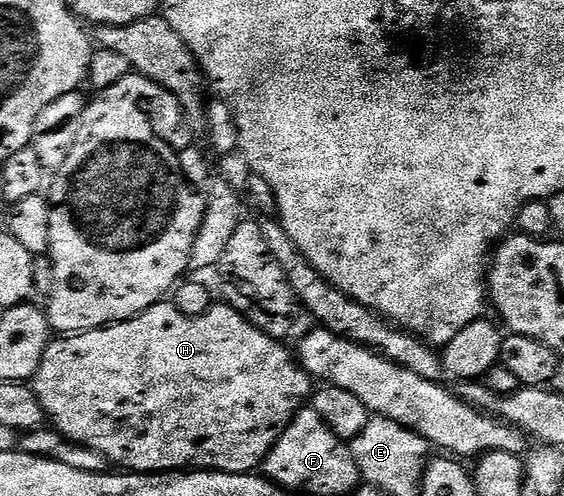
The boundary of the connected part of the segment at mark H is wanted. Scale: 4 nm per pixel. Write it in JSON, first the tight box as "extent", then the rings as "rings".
{"extent":[31,302,314,474],"rings":[[[161,302],[150,306],[144,312],[121,324],[107,324],[104,328],[95,328],[89,332],[78,332],[56,338],[48,345],[36,375],[31,381],[31,388],[36,392],[45,417],[51,427],[76,444],[90,450],[98,450],[108,459],[109,465],[127,470],[132,474],[163,474],[177,470],[211,470],[213,472],[243,472],[252,474],[263,465],[266,454],[278,442],[278,438],[288,429],[296,413],[309,403],[314,391],[314,381],[303,368],[297,357],[283,348],[281,341],[268,336],[227,302],[213,303],[201,316],[187,316],[176,309],[175,303]]]}

